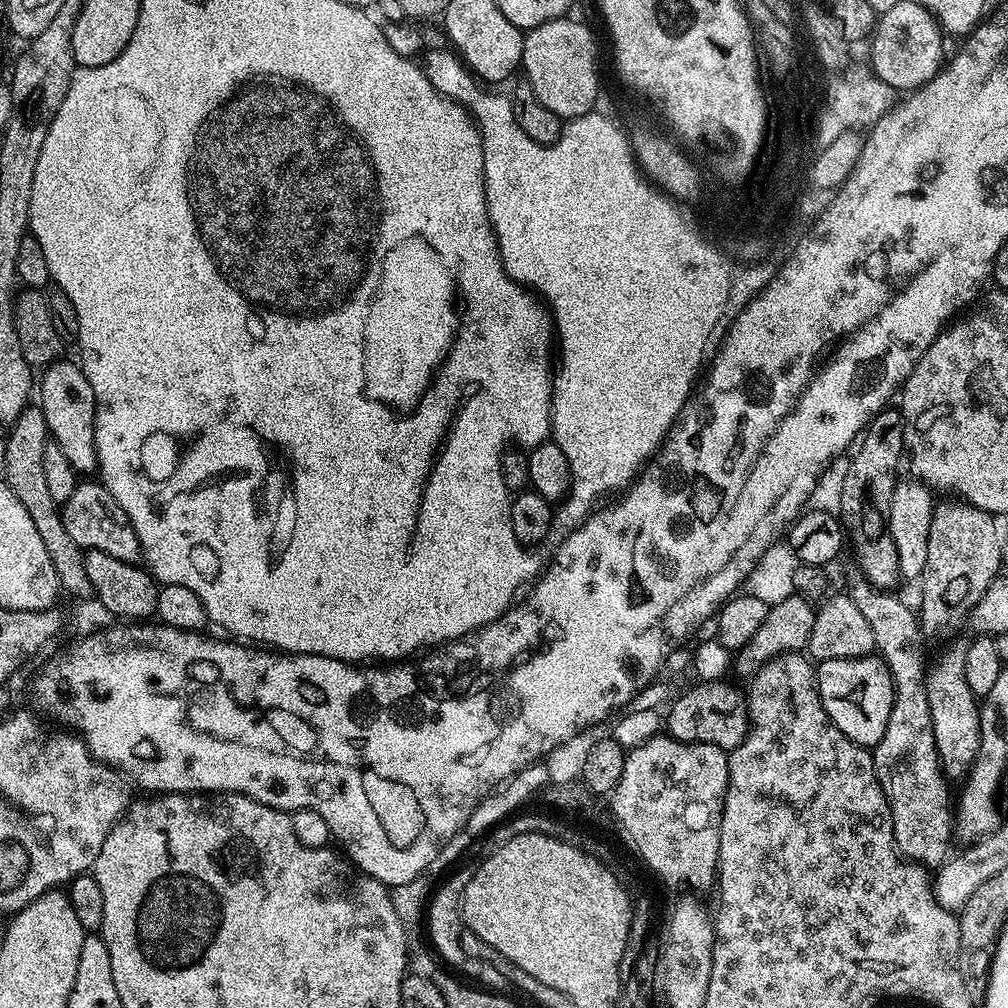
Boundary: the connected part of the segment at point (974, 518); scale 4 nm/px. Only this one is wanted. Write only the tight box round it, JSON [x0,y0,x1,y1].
[918,498,1001,628]

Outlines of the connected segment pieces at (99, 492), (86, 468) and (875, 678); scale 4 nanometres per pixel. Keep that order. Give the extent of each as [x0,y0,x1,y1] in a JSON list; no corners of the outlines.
[[60,483,141,562],[38,358,97,474],[816,655,894,746]]

